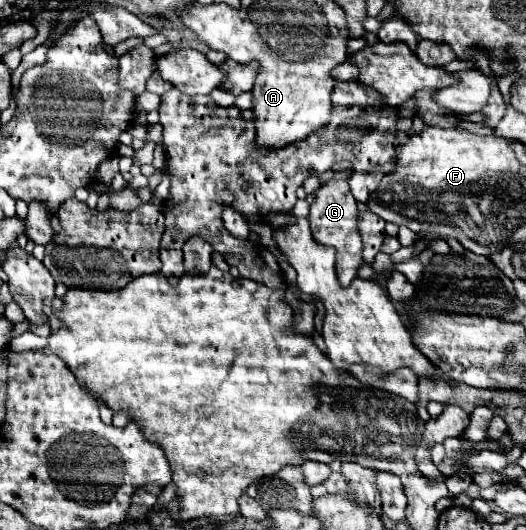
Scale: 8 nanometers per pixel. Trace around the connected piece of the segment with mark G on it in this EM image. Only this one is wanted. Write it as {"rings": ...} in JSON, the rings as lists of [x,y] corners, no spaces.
{"rings":[[[335,172],[335,176],[327,182],[321,184],[321,188],[315,194],[315,202],[309,208],[309,222],[311,222],[311,234],[315,242],[323,246],[331,246],[337,252],[337,262],[335,262],[335,272],[339,278],[341,286],[349,286],[353,278],[357,276],[359,266],[363,264],[361,260],[361,236],[357,232],[357,202],[349,190],[347,178],[349,172]]]}

